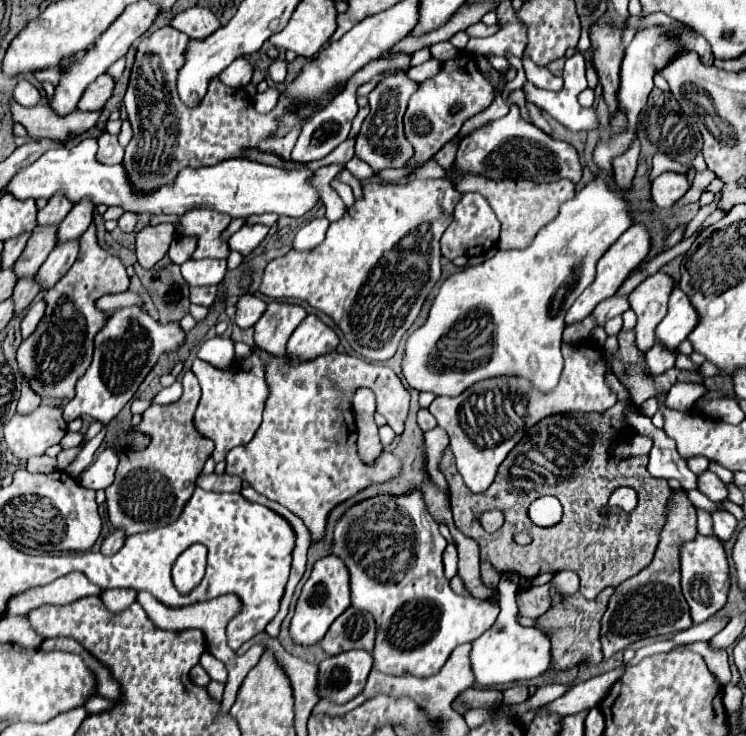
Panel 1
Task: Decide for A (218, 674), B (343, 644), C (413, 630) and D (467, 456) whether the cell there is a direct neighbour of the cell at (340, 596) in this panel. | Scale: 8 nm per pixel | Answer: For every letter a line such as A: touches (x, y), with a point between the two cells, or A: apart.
A: apart
B: touches (332, 623)
C: touches (348, 573)
D: apart

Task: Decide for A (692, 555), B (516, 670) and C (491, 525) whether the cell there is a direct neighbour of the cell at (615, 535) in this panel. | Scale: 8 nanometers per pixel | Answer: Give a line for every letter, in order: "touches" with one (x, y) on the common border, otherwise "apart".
A: apart
B: touches (511, 572)
C: touches (486, 512)

